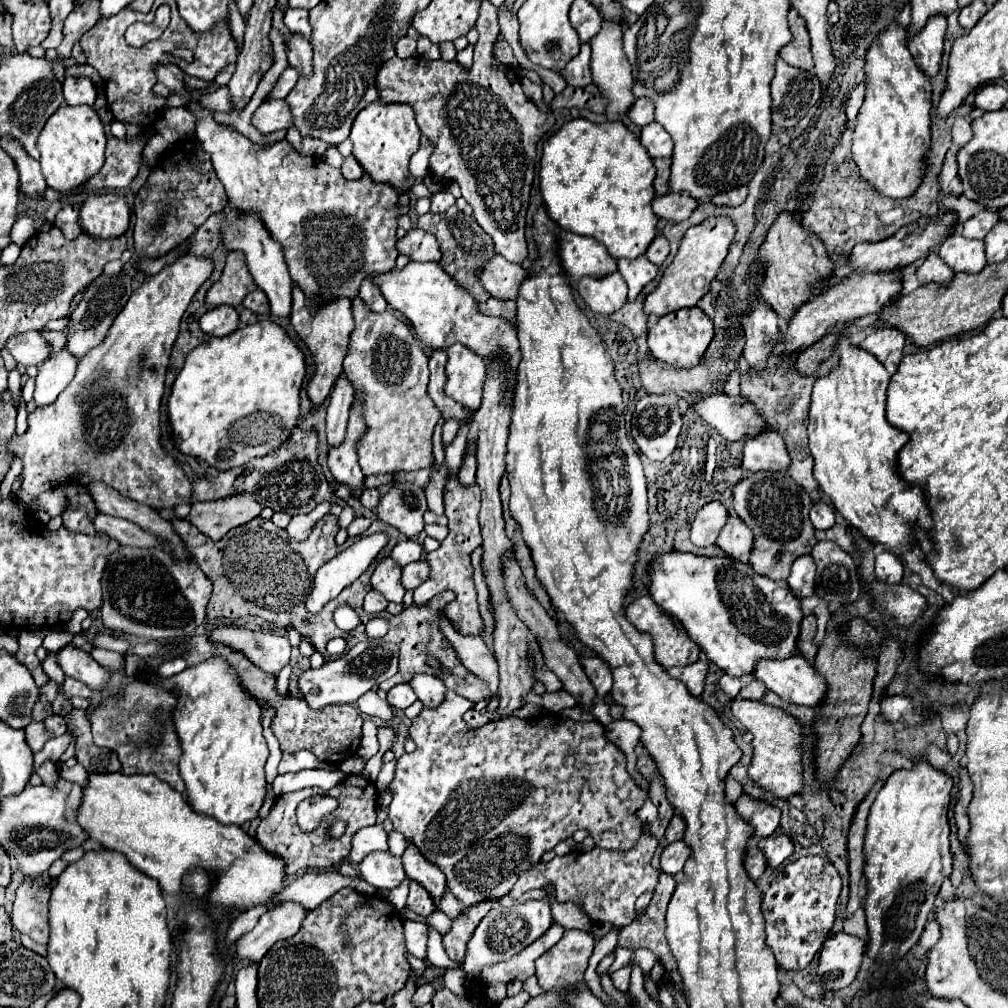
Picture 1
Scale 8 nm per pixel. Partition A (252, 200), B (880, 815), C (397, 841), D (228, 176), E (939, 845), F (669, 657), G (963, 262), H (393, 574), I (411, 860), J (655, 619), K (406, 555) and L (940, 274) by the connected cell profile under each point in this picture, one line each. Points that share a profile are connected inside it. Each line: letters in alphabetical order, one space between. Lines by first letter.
A D
B E
C
F J
G
H
I
K
L

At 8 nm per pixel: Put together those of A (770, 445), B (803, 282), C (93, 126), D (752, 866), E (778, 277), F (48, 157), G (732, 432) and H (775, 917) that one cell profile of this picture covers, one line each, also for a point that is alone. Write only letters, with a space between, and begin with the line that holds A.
A
B E
C F
D
G
H

